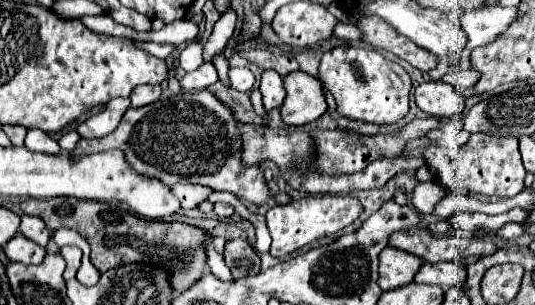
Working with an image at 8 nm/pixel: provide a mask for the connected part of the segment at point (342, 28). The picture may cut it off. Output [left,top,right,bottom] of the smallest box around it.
[333,22,363,42]

